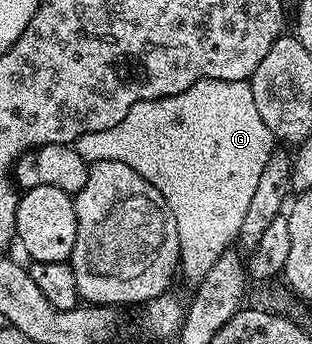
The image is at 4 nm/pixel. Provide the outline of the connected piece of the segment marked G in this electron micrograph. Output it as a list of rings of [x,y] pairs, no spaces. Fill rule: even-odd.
[[[202,78],[179,94],[146,98],[132,104],[128,116],[124,116],[120,124],[100,132],[81,134],[76,145],[86,163],[116,160],[128,164],[132,172],[140,172],[140,176],[144,176],[144,180],[164,196],[172,217],[176,219],[176,232],[180,236],[178,261],[181,277],[186,277],[190,284],[197,284],[208,276],[212,264],[216,264],[216,260],[235,243],[244,212],[248,212],[256,183],[264,172],[264,164],[268,164],[268,156],[276,148],[276,139],[256,109],[249,81]]]

